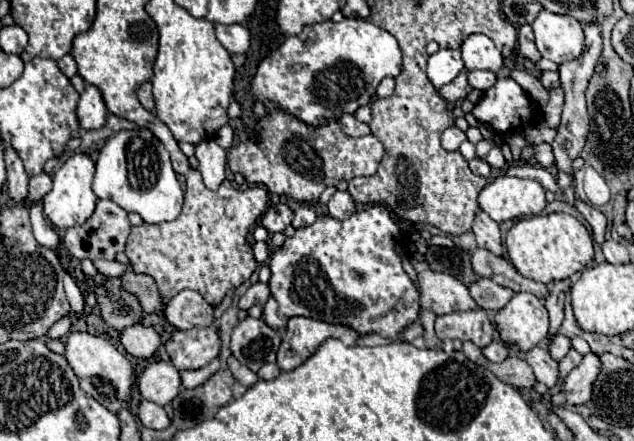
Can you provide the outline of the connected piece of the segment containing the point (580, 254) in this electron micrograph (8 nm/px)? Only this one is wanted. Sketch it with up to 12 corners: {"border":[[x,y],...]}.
{"border":[[570,214],[518,220],[506,234],[516,270],[566,280],[594,260]]}

